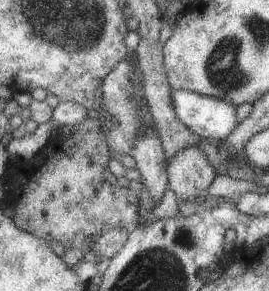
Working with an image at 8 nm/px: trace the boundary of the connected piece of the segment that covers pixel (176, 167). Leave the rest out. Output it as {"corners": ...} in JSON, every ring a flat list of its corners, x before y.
{"corners":[[198,146,189,147,170,158,167,161,167,174,169,188,177,195,179,204,182,205,183,203,184,205,184,202,192,202,191,206,194,205,196,197,203,197,217,175,207,157,201,152,201,149,198,149]]}

